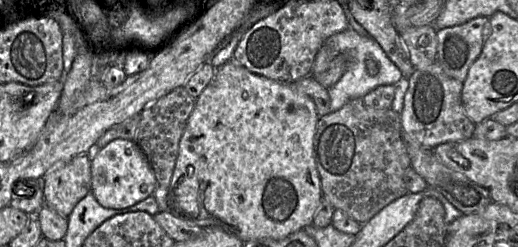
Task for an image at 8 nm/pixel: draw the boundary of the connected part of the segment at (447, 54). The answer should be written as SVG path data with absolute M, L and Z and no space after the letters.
M485 16L437 31L436 62L448 76L463 83L489 35L489 18Z

